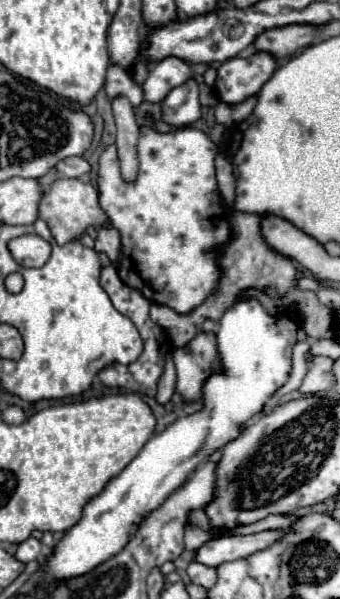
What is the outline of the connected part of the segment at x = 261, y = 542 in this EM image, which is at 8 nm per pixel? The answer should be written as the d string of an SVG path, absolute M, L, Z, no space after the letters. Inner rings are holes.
M277 529L277 531L263 531L263 533L255 533L255 535L245 535L245 537L211 539L195 551L193 561L203 563L207 567L219 567L221 563L237 561L237 559L249 557L249 555L269 547L283 533L285 533L285 529Z

